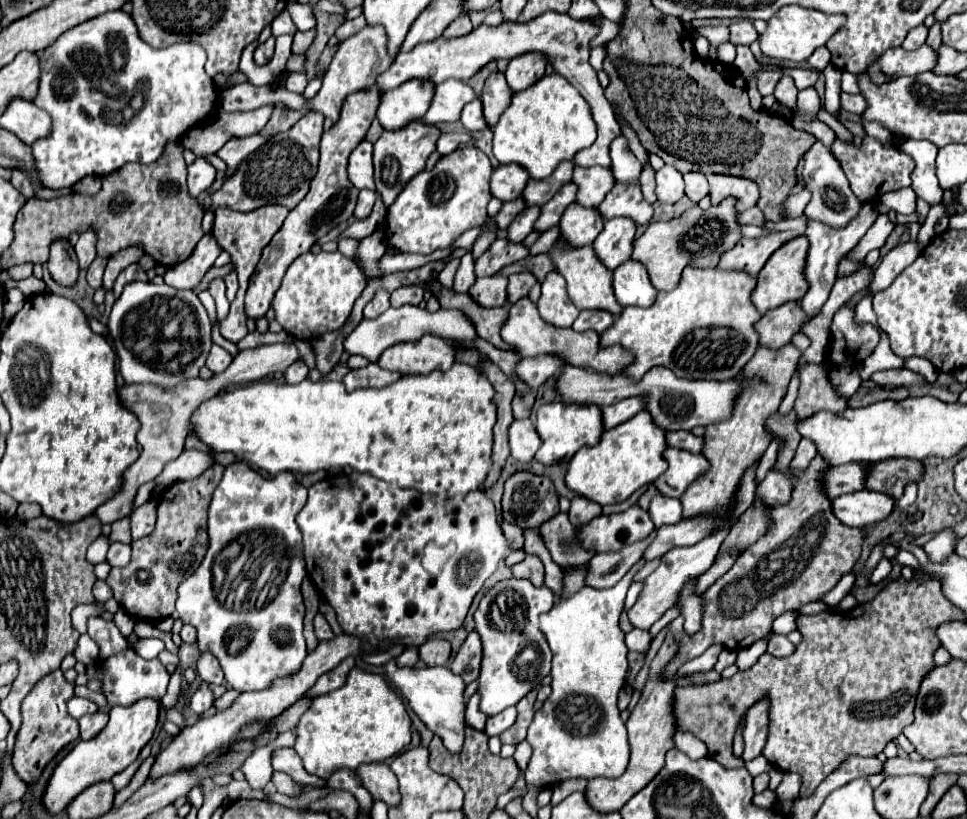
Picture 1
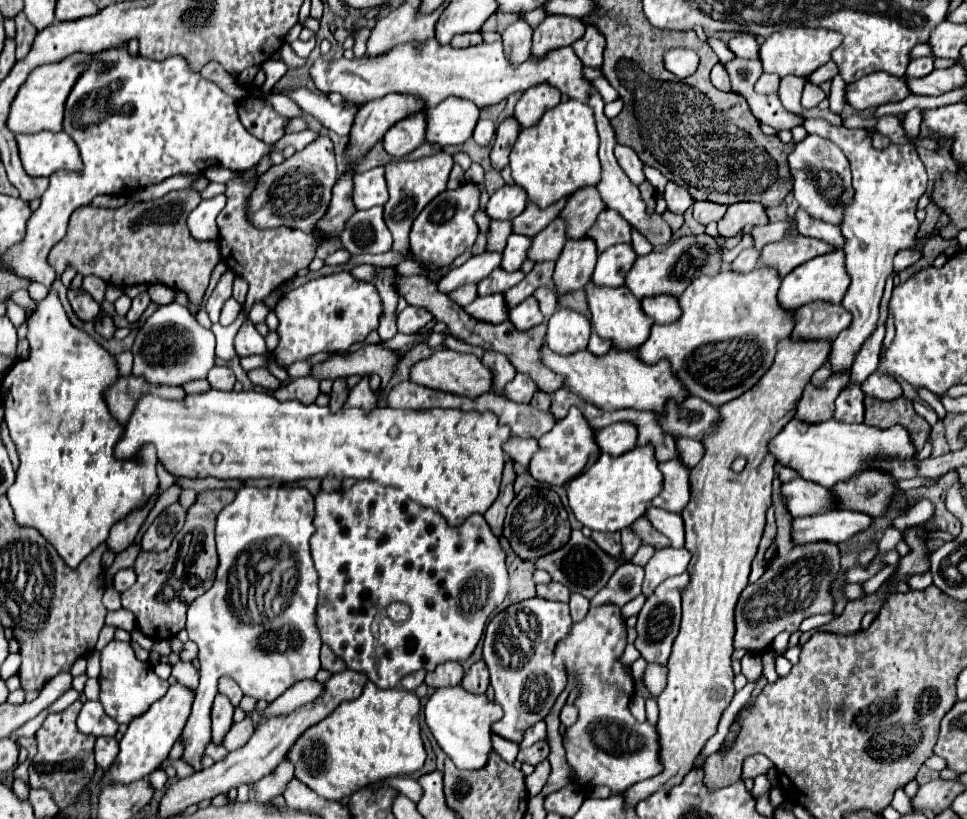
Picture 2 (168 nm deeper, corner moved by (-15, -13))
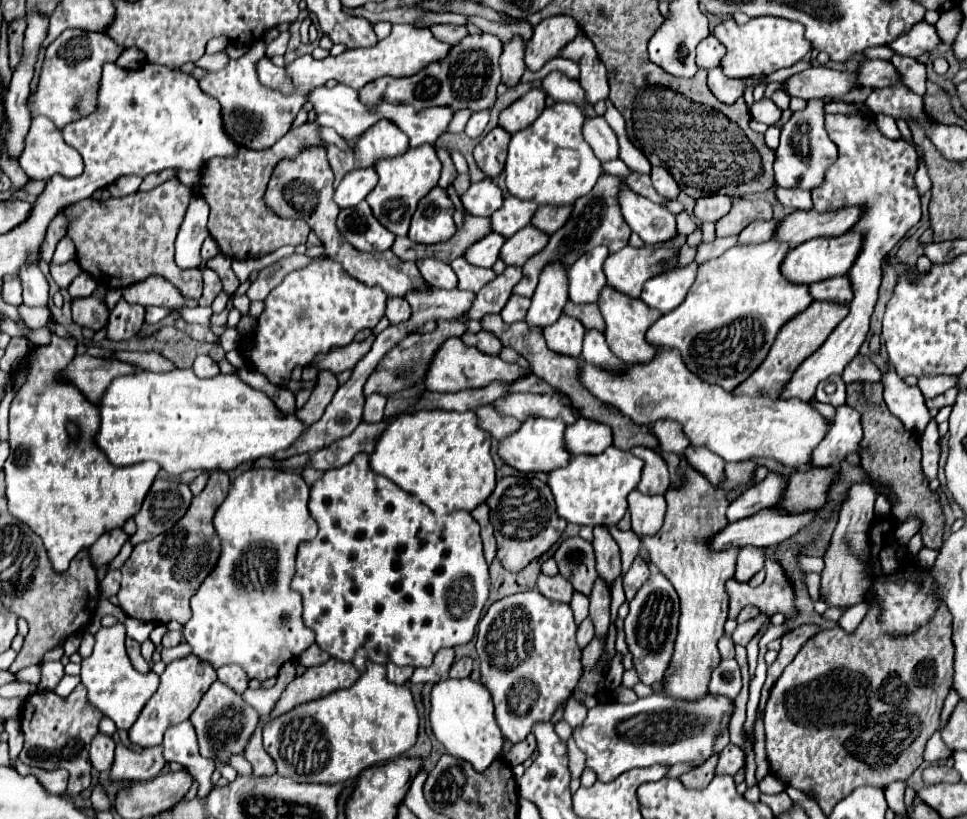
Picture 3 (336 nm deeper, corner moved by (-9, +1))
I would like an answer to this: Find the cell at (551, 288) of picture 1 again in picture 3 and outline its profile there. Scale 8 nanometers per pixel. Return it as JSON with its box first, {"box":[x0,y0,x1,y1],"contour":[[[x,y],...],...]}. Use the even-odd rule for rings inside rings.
{"box":[543,314,585,358],"contour":[[[561,314],[553,324],[545,326],[543,336],[547,340],[547,346],[553,352],[575,358],[575,356],[581,356],[585,326],[581,324],[581,320],[567,316],[567,314]]]}

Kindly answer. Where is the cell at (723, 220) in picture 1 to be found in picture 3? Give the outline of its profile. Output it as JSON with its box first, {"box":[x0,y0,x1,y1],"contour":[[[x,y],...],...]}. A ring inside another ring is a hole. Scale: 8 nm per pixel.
{"box":[605,246,679,298],"contour":[[[625,246],[605,260],[607,284],[631,298],[639,298],[643,284],[663,272],[677,270],[679,248],[669,246]]]}

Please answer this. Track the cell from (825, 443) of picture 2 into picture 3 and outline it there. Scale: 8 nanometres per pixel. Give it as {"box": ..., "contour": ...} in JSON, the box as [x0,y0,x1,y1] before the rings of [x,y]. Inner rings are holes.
{"box":[577,348,829,470],"contour":[[[657,348],[653,360],[645,364],[627,364],[621,374],[611,374],[599,366],[589,364],[583,358],[577,358],[579,366],[579,380],[585,384],[589,392],[595,394],[605,404],[615,406],[617,410],[625,412],[637,426],[641,424],[655,424],[657,420],[675,420],[683,426],[685,436],[693,442],[693,446],[709,446],[711,452],[719,454],[725,462],[741,462],[749,458],[773,458],[787,468],[799,470],[807,468],[813,460],[813,450],[829,432],[829,420],[821,416],[809,402],[801,402],[799,398],[789,400],[769,400],[769,398],[749,398],[749,396],[733,396],[731,392],[721,390],[721,386],[703,382],[681,360],[677,350]]]}

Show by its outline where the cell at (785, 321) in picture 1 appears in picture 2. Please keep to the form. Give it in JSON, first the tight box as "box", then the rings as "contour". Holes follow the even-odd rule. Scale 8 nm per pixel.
{"box":[791,302,851,340],"contour":[[[811,302],[795,312],[795,328],[791,336],[803,338],[829,338],[835,340],[841,330],[851,324],[851,314],[841,304]]]}

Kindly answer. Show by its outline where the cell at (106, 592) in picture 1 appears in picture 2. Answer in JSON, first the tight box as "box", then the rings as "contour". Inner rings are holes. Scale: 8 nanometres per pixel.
{"box":[105,610,137,632],"contour":[[[117,610],[117,612],[109,612],[107,618],[105,618],[105,624],[107,626],[115,626],[115,628],[123,628],[125,632],[133,632],[137,626],[135,626],[135,616],[129,612],[129,610]]]}

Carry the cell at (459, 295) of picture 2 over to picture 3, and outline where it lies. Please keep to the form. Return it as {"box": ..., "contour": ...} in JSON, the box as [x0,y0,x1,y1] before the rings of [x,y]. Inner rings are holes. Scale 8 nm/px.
{"box":[417,258,457,290],"contour":[[[425,258],[425,260],[419,260],[417,266],[421,270],[421,276],[427,280],[427,284],[443,290],[457,288],[457,274],[449,264],[435,258]]]}

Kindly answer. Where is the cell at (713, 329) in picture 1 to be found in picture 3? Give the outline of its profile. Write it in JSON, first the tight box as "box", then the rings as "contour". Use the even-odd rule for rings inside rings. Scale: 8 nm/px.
{"box":[647,240,813,392],"contour":[[[769,240],[763,244],[737,244],[729,248],[719,258],[711,258],[703,264],[699,264],[697,280],[693,282],[687,298],[681,306],[675,310],[663,314],[649,330],[647,330],[647,342],[661,348],[677,348],[683,356],[685,366],[697,374],[701,380],[709,384],[717,384],[723,390],[731,392],[737,384],[741,384],[745,378],[749,378],[757,366],[765,360],[781,324],[785,324],[795,314],[803,312],[813,298],[809,296],[809,290],[805,284],[791,284],[787,282],[779,266],[787,254],[789,246]]]}

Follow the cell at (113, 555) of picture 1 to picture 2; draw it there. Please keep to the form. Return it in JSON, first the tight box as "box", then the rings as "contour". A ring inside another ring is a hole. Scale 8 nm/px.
{"box":[115,568,135,592],"contour":[[[127,568],[127,570],[119,570],[117,576],[115,576],[115,590],[117,592],[125,592],[127,588],[131,588],[135,584],[135,572],[133,568]]]}

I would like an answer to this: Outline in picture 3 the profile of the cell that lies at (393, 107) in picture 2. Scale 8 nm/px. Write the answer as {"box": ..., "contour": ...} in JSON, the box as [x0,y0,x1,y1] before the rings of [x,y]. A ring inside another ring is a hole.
{"box":[359,34,501,112],"contour":[[[475,34],[463,38],[453,46],[453,54],[445,62],[433,62],[433,66],[409,76],[409,78],[379,78],[373,84],[367,84],[359,98],[365,106],[375,106],[381,102],[387,104],[405,104],[415,110],[425,110],[429,106],[449,104],[453,110],[469,108],[473,112],[491,108],[495,102],[495,88],[501,80],[499,72],[499,54],[501,40],[493,34]]]}

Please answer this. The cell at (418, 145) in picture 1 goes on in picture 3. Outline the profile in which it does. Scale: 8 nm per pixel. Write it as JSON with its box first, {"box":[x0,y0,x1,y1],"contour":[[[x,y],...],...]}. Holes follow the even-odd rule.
{"box":[367,144,441,236],"contour":[[[423,144],[417,148],[409,148],[401,156],[393,158],[381,158],[375,164],[375,170],[379,174],[379,184],[373,188],[373,192],[367,196],[367,202],[375,214],[375,218],[393,234],[405,236],[409,230],[411,216],[417,208],[417,202],[433,188],[437,186],[439,174],[441,174],[441,160],[437,158],[437,150],[433,144]]]}

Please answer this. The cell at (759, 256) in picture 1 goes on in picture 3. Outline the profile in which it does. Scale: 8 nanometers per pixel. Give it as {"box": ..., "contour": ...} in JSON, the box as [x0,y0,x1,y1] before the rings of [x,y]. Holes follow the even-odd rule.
{"box":[773,208,861,248],"contour":[[[843,208],[829,214],[819,214],[815,210],[811,212],[797,210],[777,222],[773,238],[777,242],[789,244],[789,248],[795,248],[801,242],[807,242],[813,238],[841,236],[857,222],[859,214],[861,212],[857,208]]]}

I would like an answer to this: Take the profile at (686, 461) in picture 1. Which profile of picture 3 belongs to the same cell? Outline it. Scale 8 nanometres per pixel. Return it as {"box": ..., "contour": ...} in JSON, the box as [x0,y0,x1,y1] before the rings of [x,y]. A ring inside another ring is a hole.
{"box":[631,446,669,494],"contour":[[[637,446],[631,452],[645,460],[645,474],[641,476],[637,490],[643,494],[665,494],[669,488],[669,468],[663,456],[647,446]]]}

